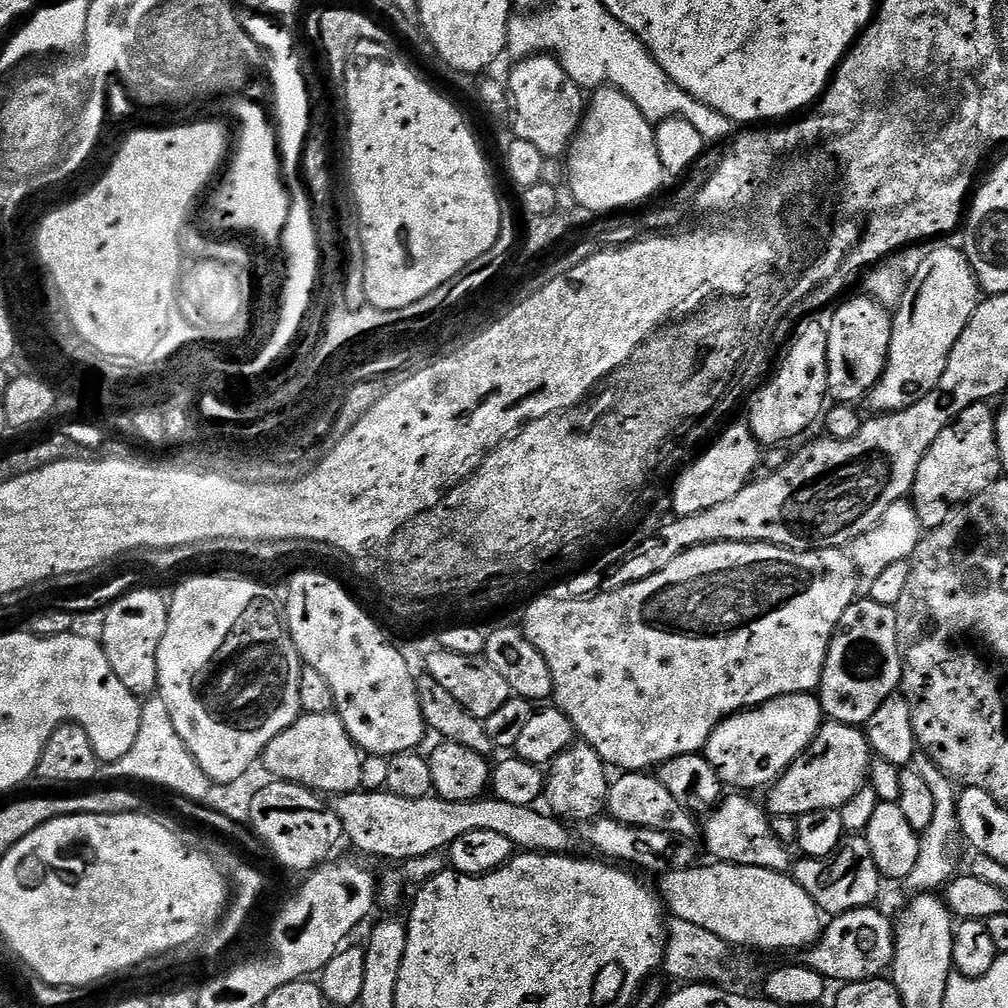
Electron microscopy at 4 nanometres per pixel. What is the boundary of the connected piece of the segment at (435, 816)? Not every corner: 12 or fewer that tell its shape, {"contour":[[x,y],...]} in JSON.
{"contour":[[337,796],[346,840],[407,862],[494,830],[525,852],[577,851],[565,821],[495,798]]}

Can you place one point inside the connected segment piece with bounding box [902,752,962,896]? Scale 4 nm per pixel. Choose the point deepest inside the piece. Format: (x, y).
(938, 859)

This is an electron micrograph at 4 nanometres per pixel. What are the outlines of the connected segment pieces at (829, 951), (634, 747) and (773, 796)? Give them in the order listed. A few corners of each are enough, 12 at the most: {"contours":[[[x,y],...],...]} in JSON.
{"contours":[[[869,906],[831,917],[803,963],[828,982],[875,980],[896,929]],[[700,544],[522,631],[624,772],[815,693],[844,548]],[[821,723],[767,789],[772,816],[841,808],[874,753],[857,725]]]}

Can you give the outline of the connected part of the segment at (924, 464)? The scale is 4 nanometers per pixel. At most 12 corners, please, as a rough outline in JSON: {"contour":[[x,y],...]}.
{"contour":[[971,404],[926,450],[910,493],[943,528],[1001,479],[996,412]]}

